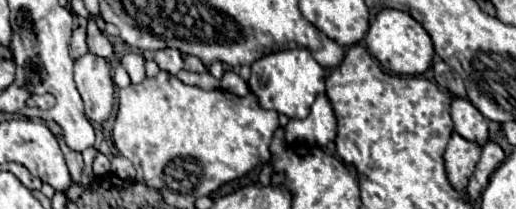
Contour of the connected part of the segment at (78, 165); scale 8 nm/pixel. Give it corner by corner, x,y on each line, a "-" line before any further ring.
57,135
57,137
59,137
59,145
61,145
61,149
63,149
63,155
65,155
67,167
69,167
69,171
71,171
71,177
73,177
73,181
79,181
81,171
83,171
83,159
81,159
79,153
73,153
73,151
65,145
65,141
63,141
61,135

